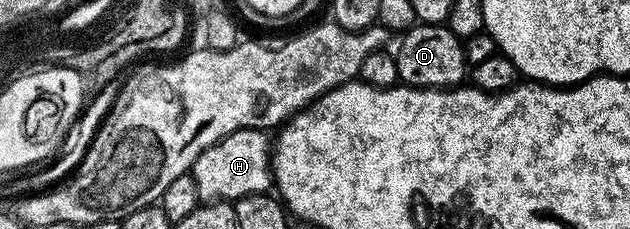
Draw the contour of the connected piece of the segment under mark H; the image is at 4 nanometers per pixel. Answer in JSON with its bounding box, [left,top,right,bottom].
[190,127,273,204]

